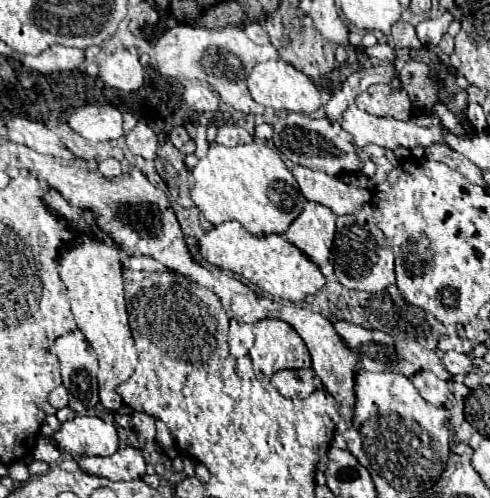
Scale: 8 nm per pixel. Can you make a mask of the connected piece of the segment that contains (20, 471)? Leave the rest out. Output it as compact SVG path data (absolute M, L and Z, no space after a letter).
M23 462L13 463L11 467L9 467L9 477L11 477L15 482L25 482L30 478L30 476L27 465Z

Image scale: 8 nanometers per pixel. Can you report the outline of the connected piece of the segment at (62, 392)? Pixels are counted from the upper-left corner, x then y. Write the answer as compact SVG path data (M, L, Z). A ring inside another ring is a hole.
M63 385L55 387L51 393L49 393L49 403L55 407L55 409L61 409L69 403L69 395L67 395L67 389Z

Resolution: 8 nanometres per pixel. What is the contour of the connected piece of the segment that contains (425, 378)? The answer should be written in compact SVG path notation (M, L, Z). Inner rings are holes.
M419 371L417 375L413 375L411 381L415 389L419 391L419 395L435 407L441 407L447 401L447 395L451 391L451 381L439 379L437 375L427 373L427 371Z

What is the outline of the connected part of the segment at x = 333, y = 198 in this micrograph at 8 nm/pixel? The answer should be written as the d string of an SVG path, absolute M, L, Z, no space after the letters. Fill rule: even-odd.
M295 165L291 173L307 201L325 205L335 215L357 213L361 205L369 199L369 193L365 189L359 189L337 177L329 177L327 173L321 173L321 171Z

